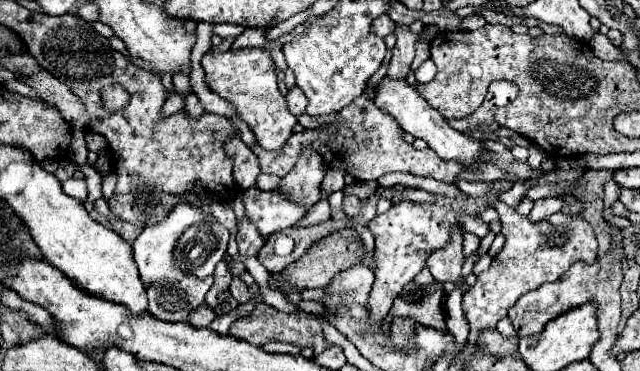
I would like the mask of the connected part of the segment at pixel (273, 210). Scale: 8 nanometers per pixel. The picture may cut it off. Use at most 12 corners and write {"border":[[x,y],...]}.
{"border":[[243,191],[247,219],[261,237],[293,227],[303,205],[279,191]]}

